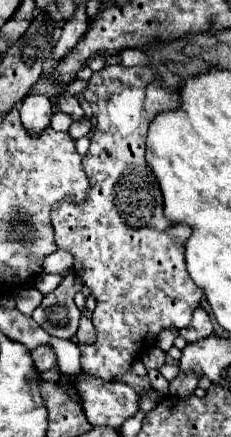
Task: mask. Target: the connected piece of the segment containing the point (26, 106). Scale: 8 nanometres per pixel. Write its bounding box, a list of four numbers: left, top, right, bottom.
[19,96,53,136]

